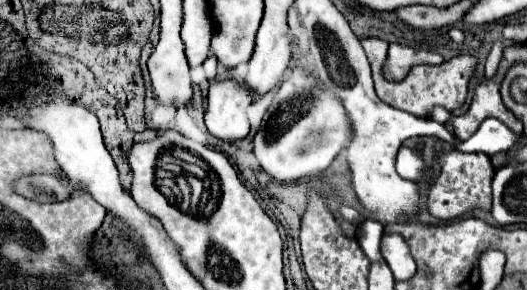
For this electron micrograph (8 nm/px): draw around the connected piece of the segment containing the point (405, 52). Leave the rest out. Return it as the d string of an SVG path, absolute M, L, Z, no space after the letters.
M401 44L389 46L389 56L383 66L383 76L391 80L391 64L443 64L443 56L429 50L415 50Z

